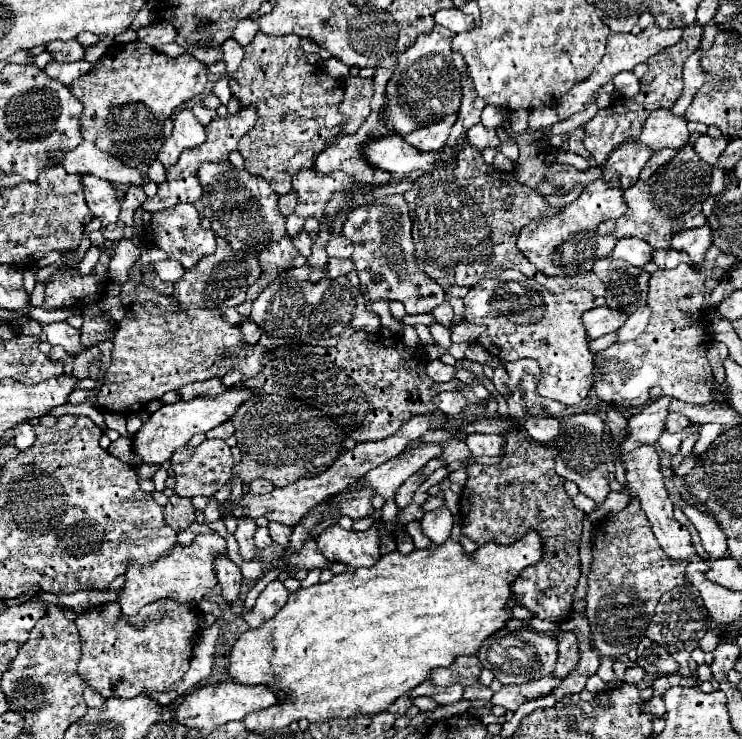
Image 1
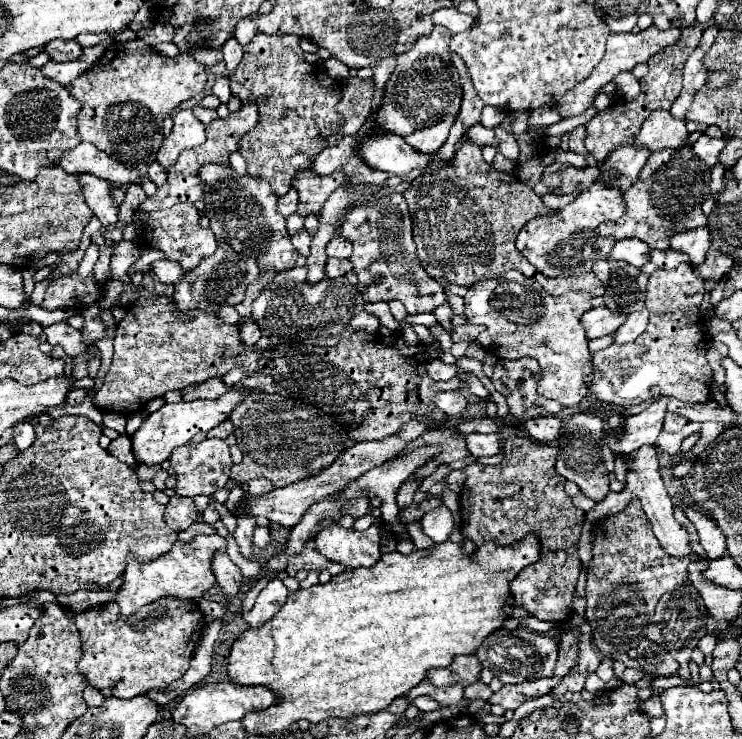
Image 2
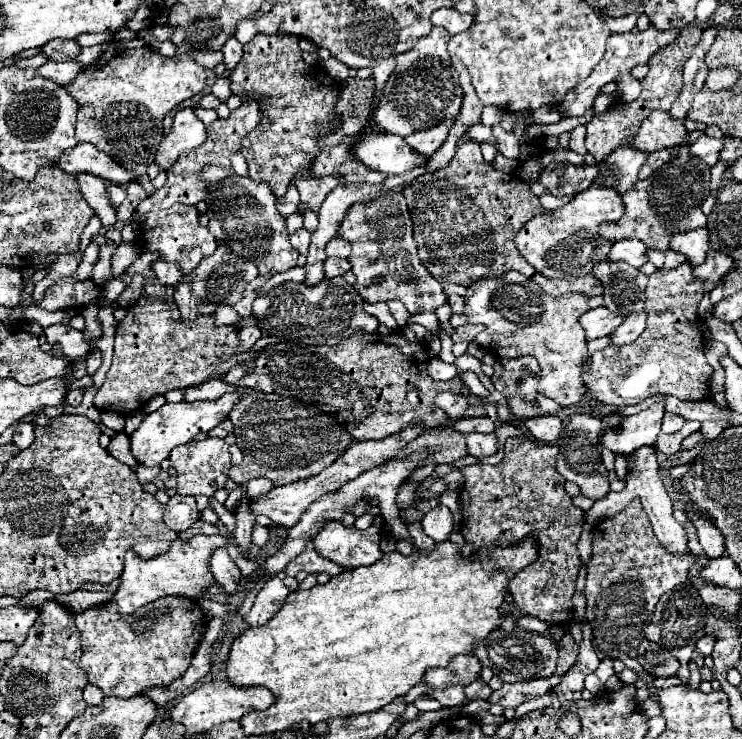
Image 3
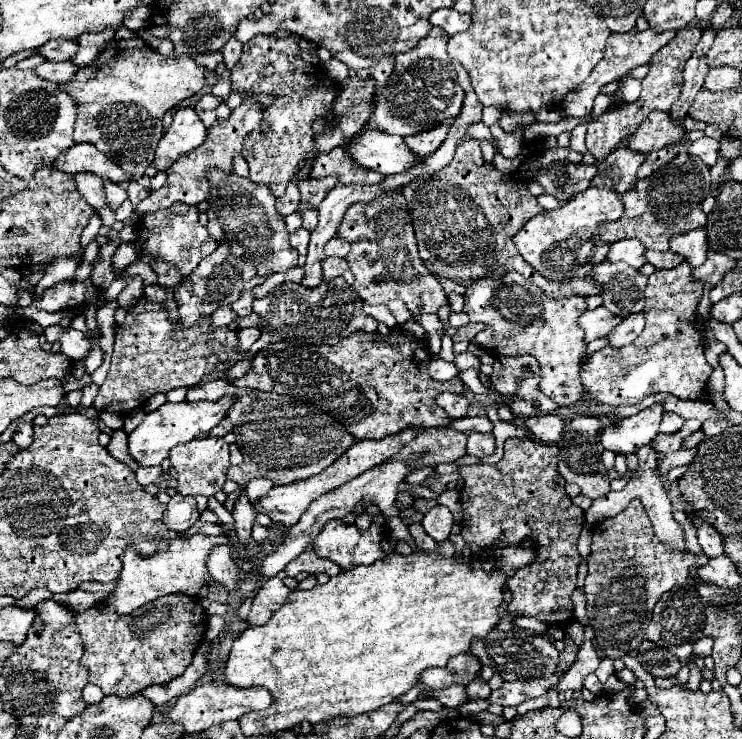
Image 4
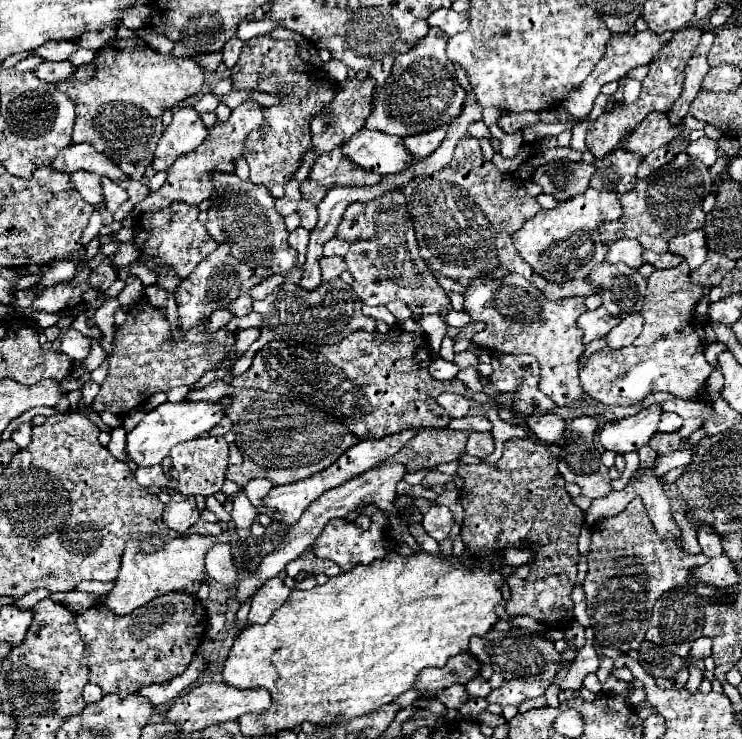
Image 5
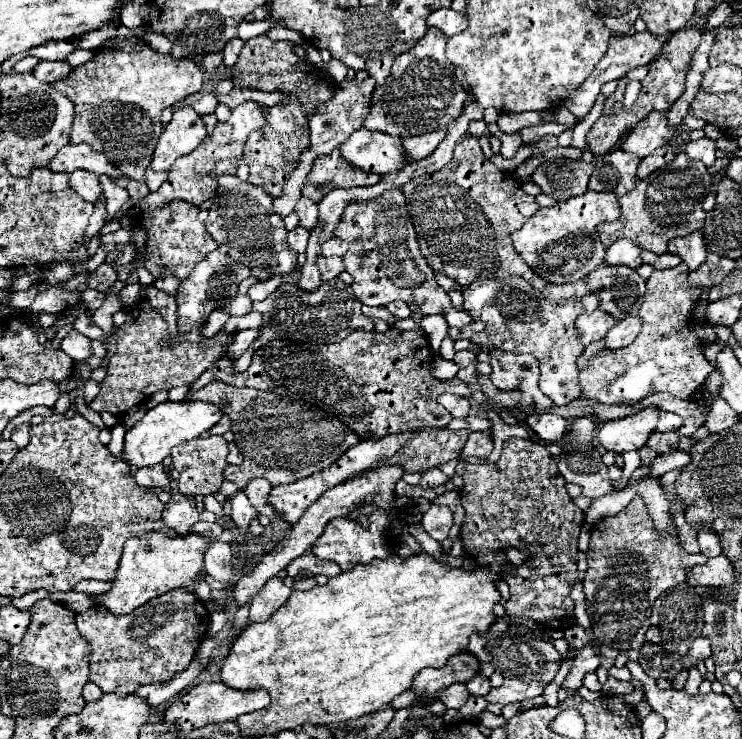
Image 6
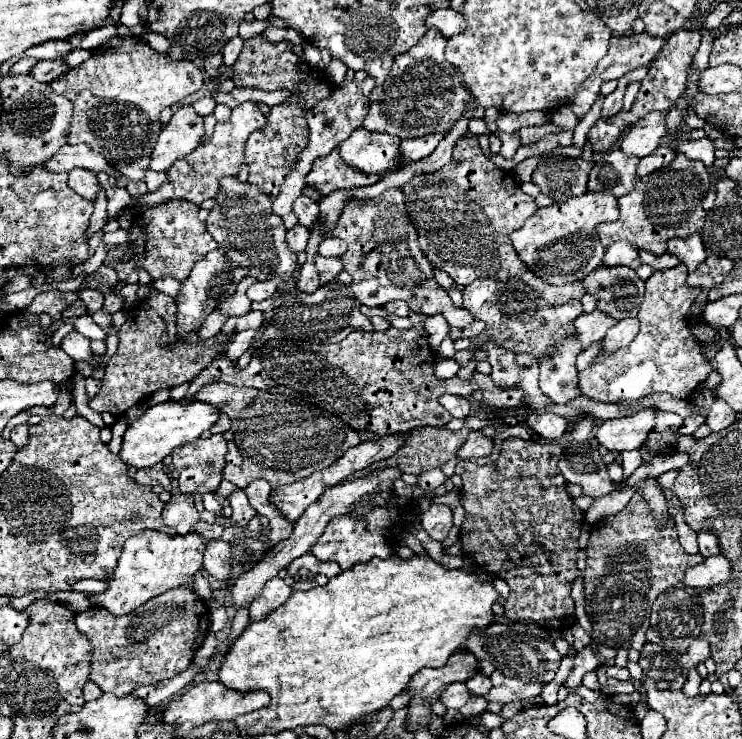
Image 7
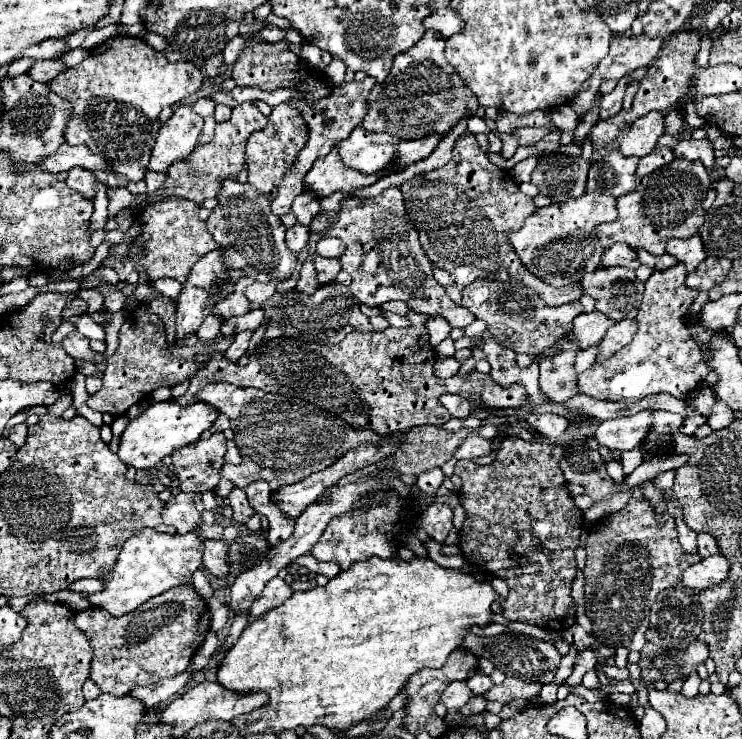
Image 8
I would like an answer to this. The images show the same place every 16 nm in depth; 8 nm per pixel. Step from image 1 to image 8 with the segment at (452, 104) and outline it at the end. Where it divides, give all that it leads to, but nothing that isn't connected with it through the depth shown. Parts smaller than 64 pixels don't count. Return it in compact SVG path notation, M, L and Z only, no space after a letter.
M428 30L416 46L394 56L394 64L384 84L376 84L368 94L368 112L362 126L372 132L386 132L400 140L418 140L430 134L446 136L464 116L478 108L476 96L462 82L444 58L444 38Z

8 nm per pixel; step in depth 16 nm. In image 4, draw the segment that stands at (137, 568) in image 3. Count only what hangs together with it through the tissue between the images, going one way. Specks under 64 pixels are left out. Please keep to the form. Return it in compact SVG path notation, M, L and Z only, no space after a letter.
M234 531L218 536L201 534L190 536L190 538L178 536L174 540L168 540L168 546L164 550L158 550L150 556L140 554L136 550L136 544L128 544L124 552L124 560L122 560L122 570L116 580L116 588L104 602L112 606L116 614L130 614L136 608L172 592L184 592L188 596L196 596L198 590L210 582L210 574L206 570L206 556L210 548L216 544L228 544L235 538Z

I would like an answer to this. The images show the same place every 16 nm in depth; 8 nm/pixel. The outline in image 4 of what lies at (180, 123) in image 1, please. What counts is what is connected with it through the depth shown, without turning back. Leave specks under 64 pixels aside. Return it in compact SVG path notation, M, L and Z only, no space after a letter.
M194 108L176 110L170 128L164 132L156 148L156 156L152 162L154 168L168 170L178 156L198 148L206 140L206 134L206 126L202 124Z

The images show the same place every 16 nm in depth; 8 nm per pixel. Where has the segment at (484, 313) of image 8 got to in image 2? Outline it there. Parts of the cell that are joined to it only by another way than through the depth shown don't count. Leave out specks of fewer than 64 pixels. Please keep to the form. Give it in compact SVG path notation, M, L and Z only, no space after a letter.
M508 270L502 278L472 284L464 296L464 314L468 322L486 326L486 330L476 338L476 344L484 346L498 358L536 358L542 370L538 392L560 402L562 406L576 406L588 394L584 376L590 370L592 356L588 352L588 340L584 336L580 316L590 310L590 298L592 296L586 292L550 296L534 280L516 270Z

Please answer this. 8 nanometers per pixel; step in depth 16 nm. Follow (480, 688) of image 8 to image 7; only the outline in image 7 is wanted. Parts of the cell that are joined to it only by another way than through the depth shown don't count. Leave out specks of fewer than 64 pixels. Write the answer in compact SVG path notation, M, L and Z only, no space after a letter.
M476 672L476 676L470 678L466 684L468 684L468 688L470 688L470 692L472 692L474 696L484 696L484 694L492 688L490 678L484 676L482 672Z

